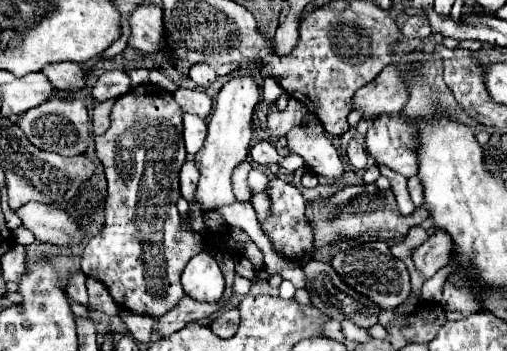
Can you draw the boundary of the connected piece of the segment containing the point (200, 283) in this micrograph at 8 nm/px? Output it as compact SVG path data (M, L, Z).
M201 251L197 253L181 273L181 285L185 293L197 301L215 303L223 297L225 279L217 261Z

